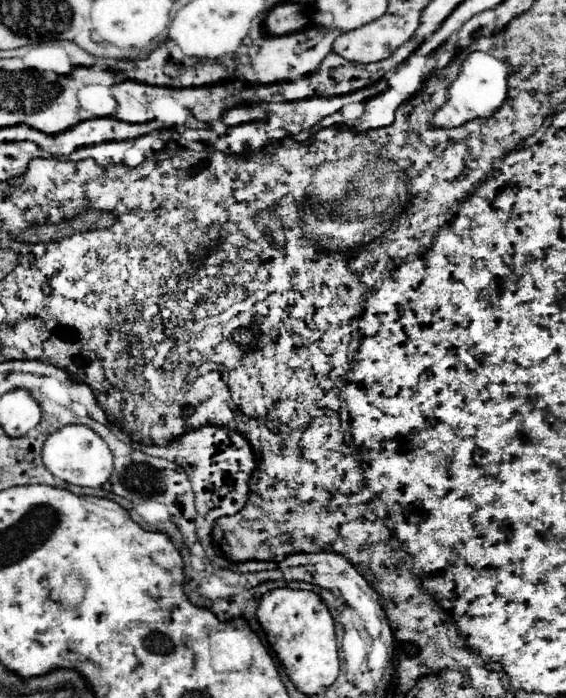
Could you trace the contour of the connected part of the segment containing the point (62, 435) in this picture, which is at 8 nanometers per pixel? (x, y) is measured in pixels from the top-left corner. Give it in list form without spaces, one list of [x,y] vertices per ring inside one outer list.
[[[68,425],[52,433],[42,449],[42,461],[54,477],[80,487],[102,487],[112,475],[112,453],[108,445],[88,427],[84,425]]]

